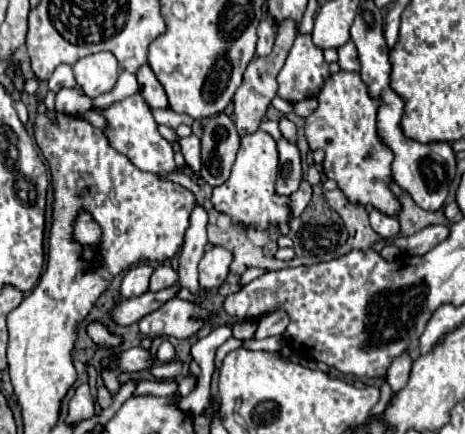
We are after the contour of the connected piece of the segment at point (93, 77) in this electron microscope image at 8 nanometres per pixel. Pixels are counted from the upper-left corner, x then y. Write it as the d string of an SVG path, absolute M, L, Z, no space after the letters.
M102 51L102 53L94 53L94 55L88 55L80 61L76 61L74 75L76 75L76 81L82 87L82 91L90 99L94 99L94 97L104 95L114 89L120 69L118 69L116 57L108 51Z

